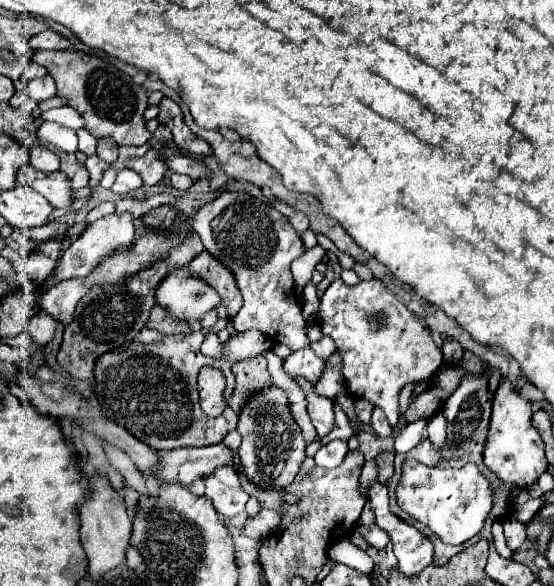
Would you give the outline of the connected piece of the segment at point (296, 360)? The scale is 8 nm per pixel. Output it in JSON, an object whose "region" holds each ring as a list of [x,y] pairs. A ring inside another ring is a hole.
{"region":[[[301,349],[291,353],[285,363],[283,363],[285,373],[289,373],[291,377],[295,375],[303,375],[307,381],[317,381],[321,377],[323,371],[323,359],[319,359],[313,351],[309,349]]]}

